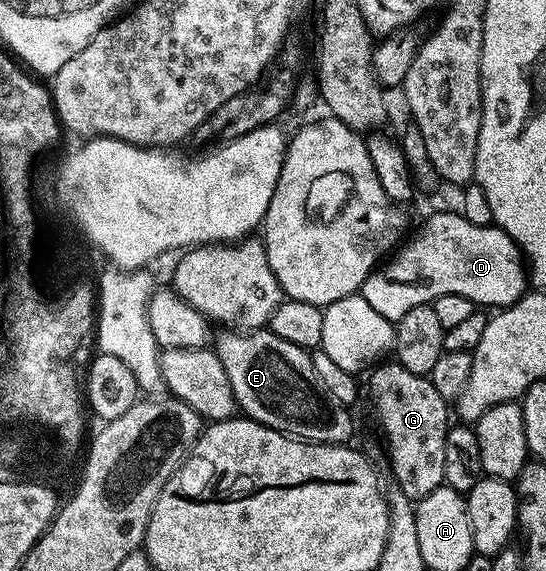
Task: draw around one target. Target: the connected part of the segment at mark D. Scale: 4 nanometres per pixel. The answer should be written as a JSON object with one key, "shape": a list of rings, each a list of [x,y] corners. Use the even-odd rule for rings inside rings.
{"shape":[[[436,211],[420,227],[419,234],[407,246],[405,245],[382,267],[372,269],[361,290],[365,302],[389,322],[400,321],[405,311],[413,311],[413,307],[418,305],[430,305],[432,301],[446,293],[465,295],[465,299],[469,299],[477,307],[487,307],[483,305],[506,307],[528,292],[529,270],[525,264],[523,252],[516,241],[494,223],[477,227],[475,223],[469,223],[469,219],[465,219],[462,213]]]}

